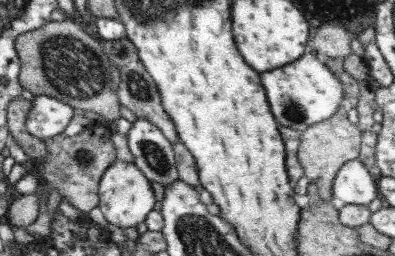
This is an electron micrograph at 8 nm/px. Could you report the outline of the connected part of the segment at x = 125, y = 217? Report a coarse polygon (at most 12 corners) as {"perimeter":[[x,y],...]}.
{"perimeter":[[117,160],[100,185],[99,209],[121,229],[157,205],[153,182]]}

